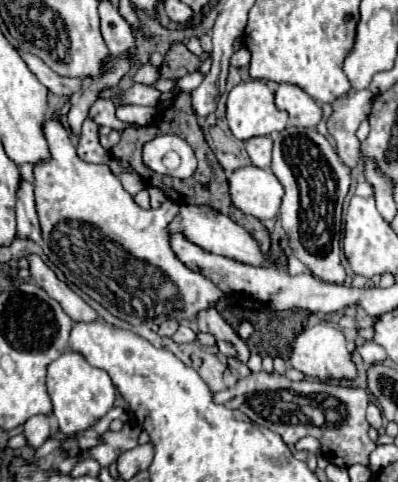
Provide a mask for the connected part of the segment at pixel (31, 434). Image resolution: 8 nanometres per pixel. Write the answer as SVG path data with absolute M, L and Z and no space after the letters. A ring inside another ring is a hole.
M33 416L23 424L23 436L27 440L27 446L39 448L51 434L53 420L45 416Z

